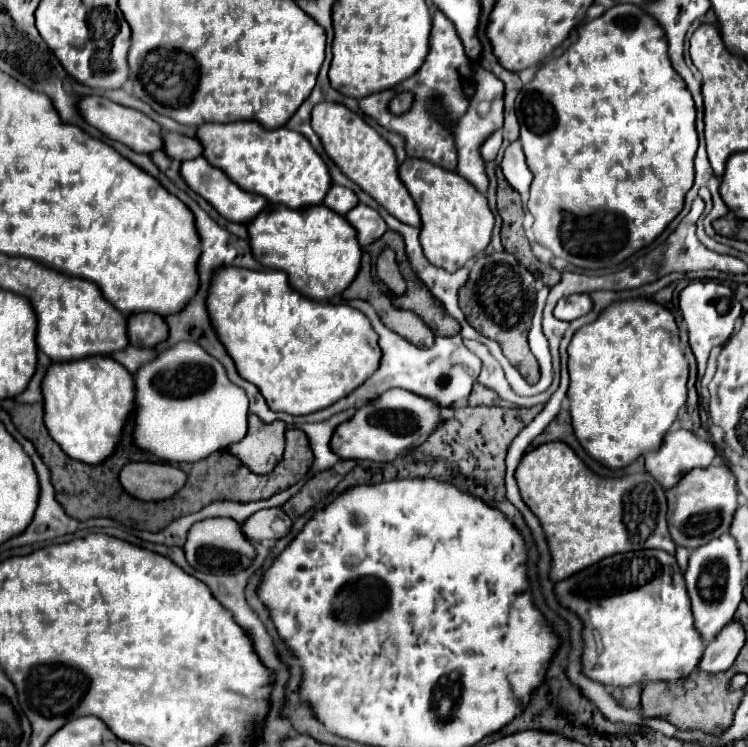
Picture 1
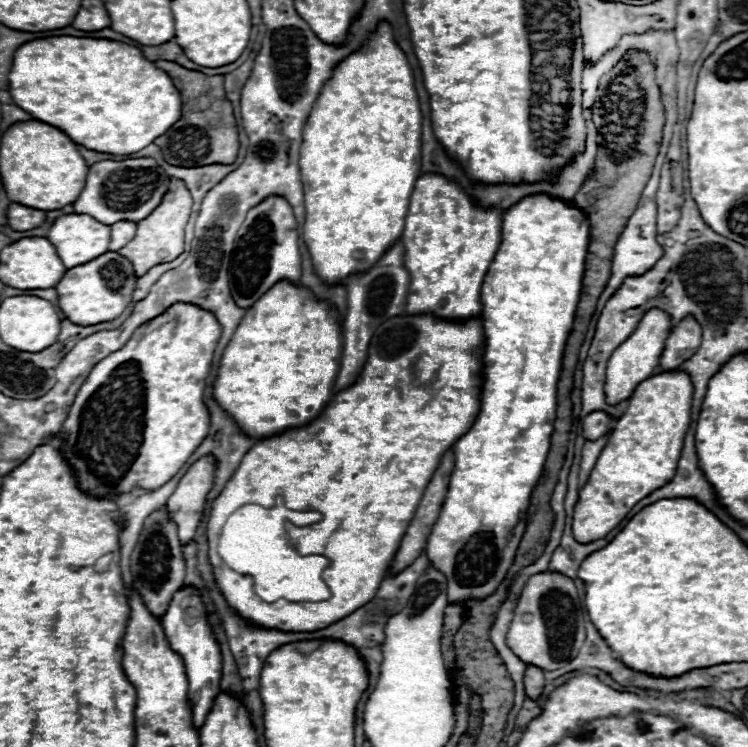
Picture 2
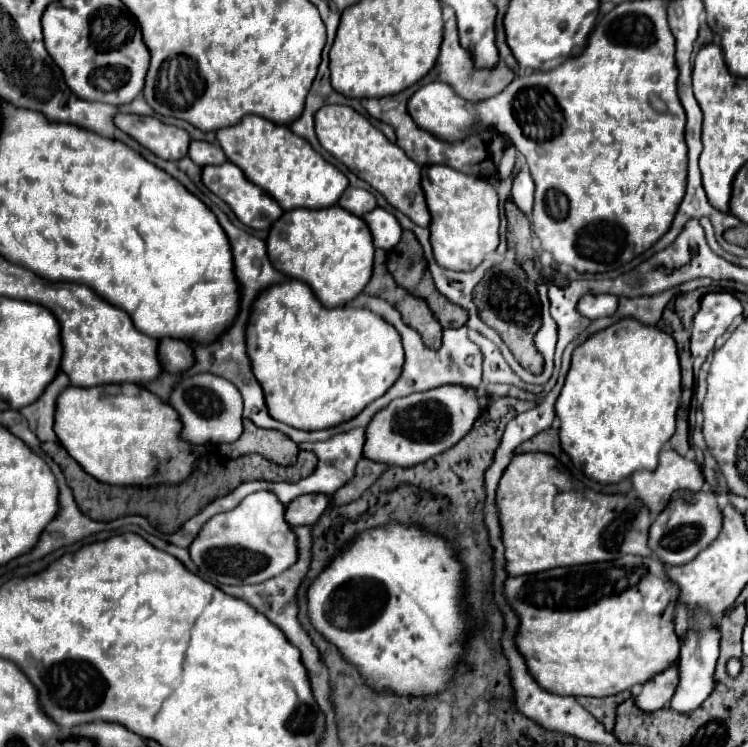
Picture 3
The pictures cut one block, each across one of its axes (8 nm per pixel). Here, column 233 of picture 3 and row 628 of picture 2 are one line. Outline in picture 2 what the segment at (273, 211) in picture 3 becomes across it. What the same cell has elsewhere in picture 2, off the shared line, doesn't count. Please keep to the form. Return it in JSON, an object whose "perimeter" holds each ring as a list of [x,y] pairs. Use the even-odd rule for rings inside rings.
{"perimeter":[[[184,588],[174,594],[174,600],[170,600],[170,608],[162,620],[162,628],[166,632],[166,640],[174,652],[178,652],[186,664],[186,676],[188,676],[188,700],[192,708],[192,720],[196,730],[202,728],[206,722],[206,716],[210,708],[214,706],[214,696],[220,692],[220,674],[218,666],[222,672],[222,656],[220,656],[220,646],[212,636],[212,630],[206,620],[206,610],[204,604],[198,596],[198,592],[192,592],[192,588]]]}

